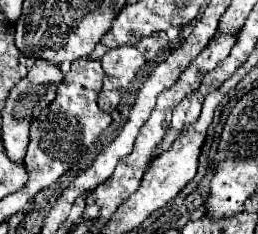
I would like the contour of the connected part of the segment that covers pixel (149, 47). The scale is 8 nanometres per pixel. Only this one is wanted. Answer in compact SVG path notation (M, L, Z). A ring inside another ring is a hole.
M155 33L145 37L139 45L107 51L101 57L105 81L97 99L99 109L111 113L119 105L125 87L135 79L135 73L149 61L149 57L159 53L161 47L167 47L167 43L169 39L165 33Z

